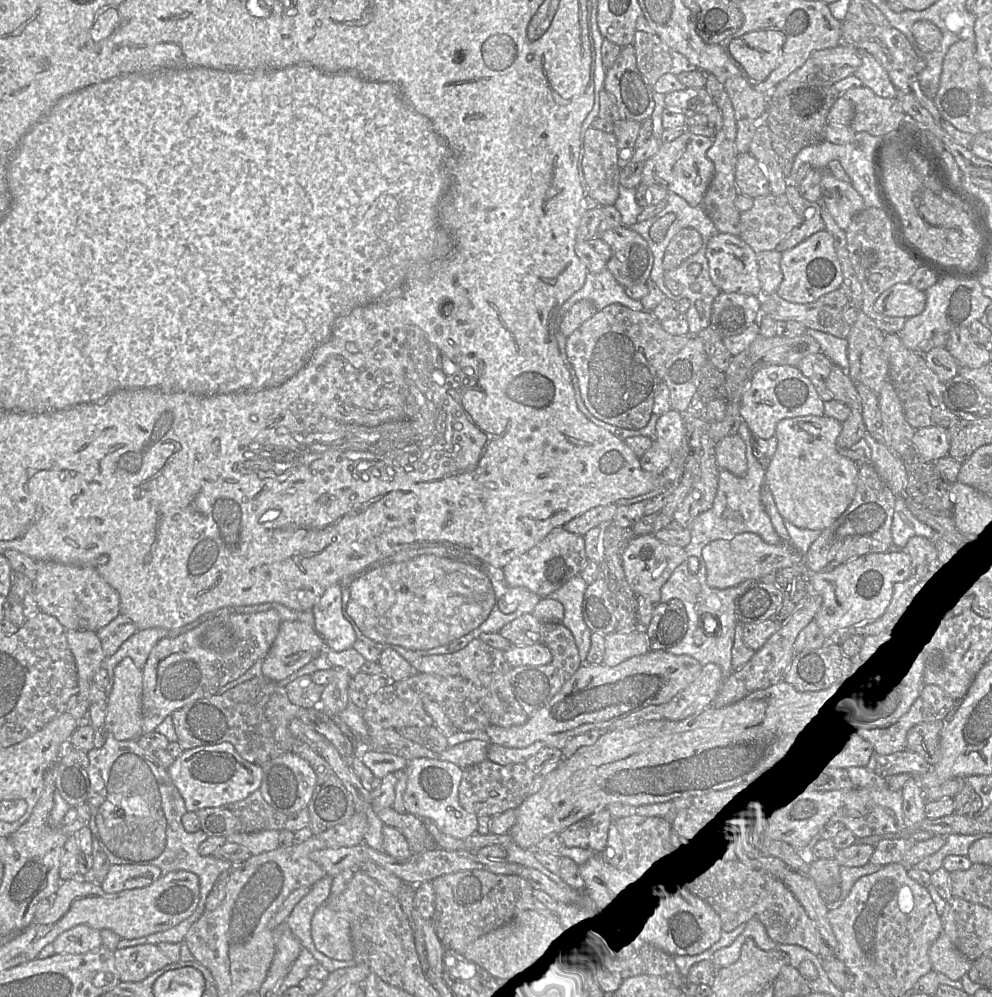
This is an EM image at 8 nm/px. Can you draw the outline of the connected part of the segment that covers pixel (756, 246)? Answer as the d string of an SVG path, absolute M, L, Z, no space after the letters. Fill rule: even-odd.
M769 194L754 199L753 206L740 213L739 237L758 254L775 250L800 223L786 195Z

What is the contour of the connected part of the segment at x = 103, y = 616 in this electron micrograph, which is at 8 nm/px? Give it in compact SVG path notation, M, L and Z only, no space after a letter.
M37 561L33 593L40 611L55 617L66 631L97 632L120 614L119 593L92 566Z

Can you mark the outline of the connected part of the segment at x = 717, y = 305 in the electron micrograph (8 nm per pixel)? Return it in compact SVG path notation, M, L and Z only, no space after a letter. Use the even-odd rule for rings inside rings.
M721 292L714 300L710 327L721 338L741 334L761 316L761 296Z

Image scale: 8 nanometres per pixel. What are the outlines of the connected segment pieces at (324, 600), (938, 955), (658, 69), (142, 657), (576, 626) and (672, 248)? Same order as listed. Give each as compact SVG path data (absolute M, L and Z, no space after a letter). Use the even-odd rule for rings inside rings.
M341 586L328 587L311 609L315 630L322 636L325 646L339 652L352 648L357 640L352 624L342 612Z
M942 932L929 949L932 971L942 973L953 981L958 981L970 970L972 962L962 955Z
M636 30L633 47L639 71L650 85L664 74L678 75L698 68L685 56L671 49L658 35Z
M147 628L138 630L135 634L129 637L120 648L109 658L105 658L102 667L105 667L109 675L108 683L105 687L105 693L109 697L114 683L114 669L123 658L131 658L141 671L145 666L148 656L162 638L176 637L186 631L186 628L178 628L167 630L164 628Z
M577 575L547 596L563 604L562 624L573 634L582 664L585 663L590 650L592 634L583 618L583 600L587 586L583 578Z
M683 228L669 242L664 256L664 270L679 267L684 260L696 254L702 246L700 233L694 228Z

